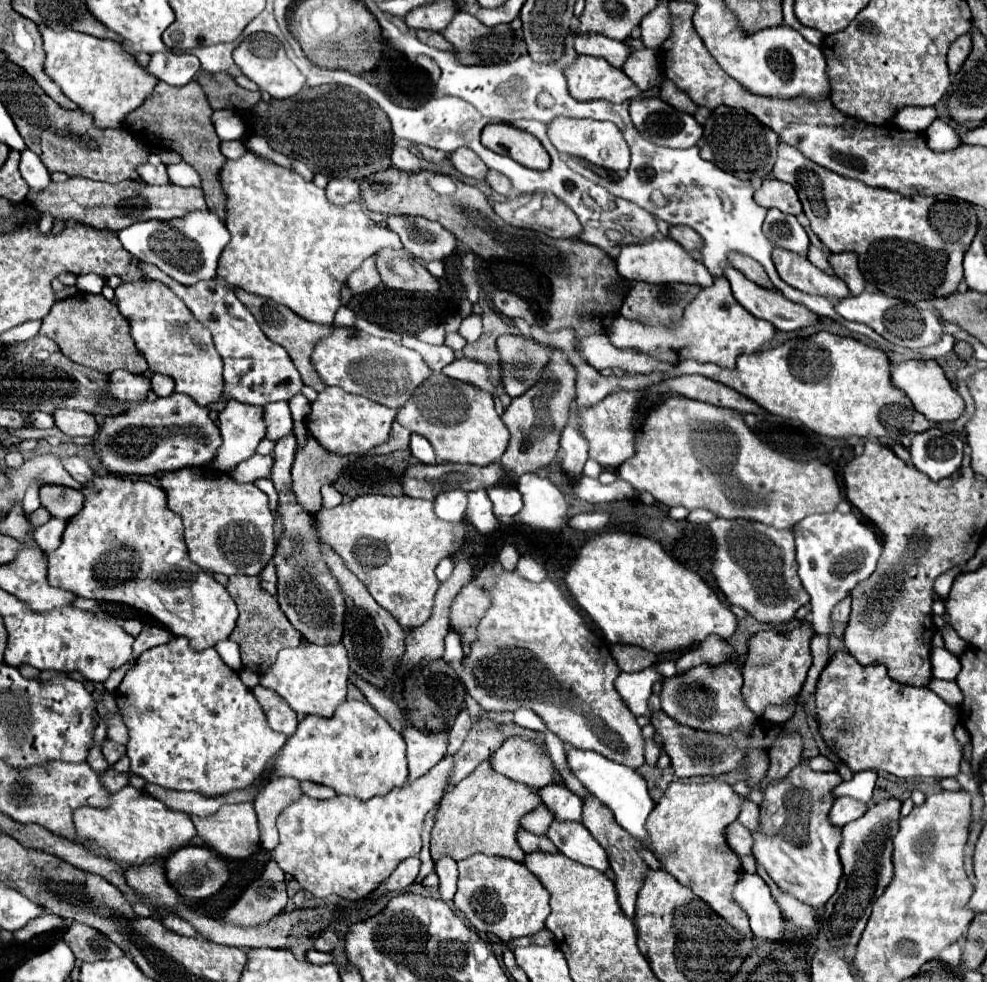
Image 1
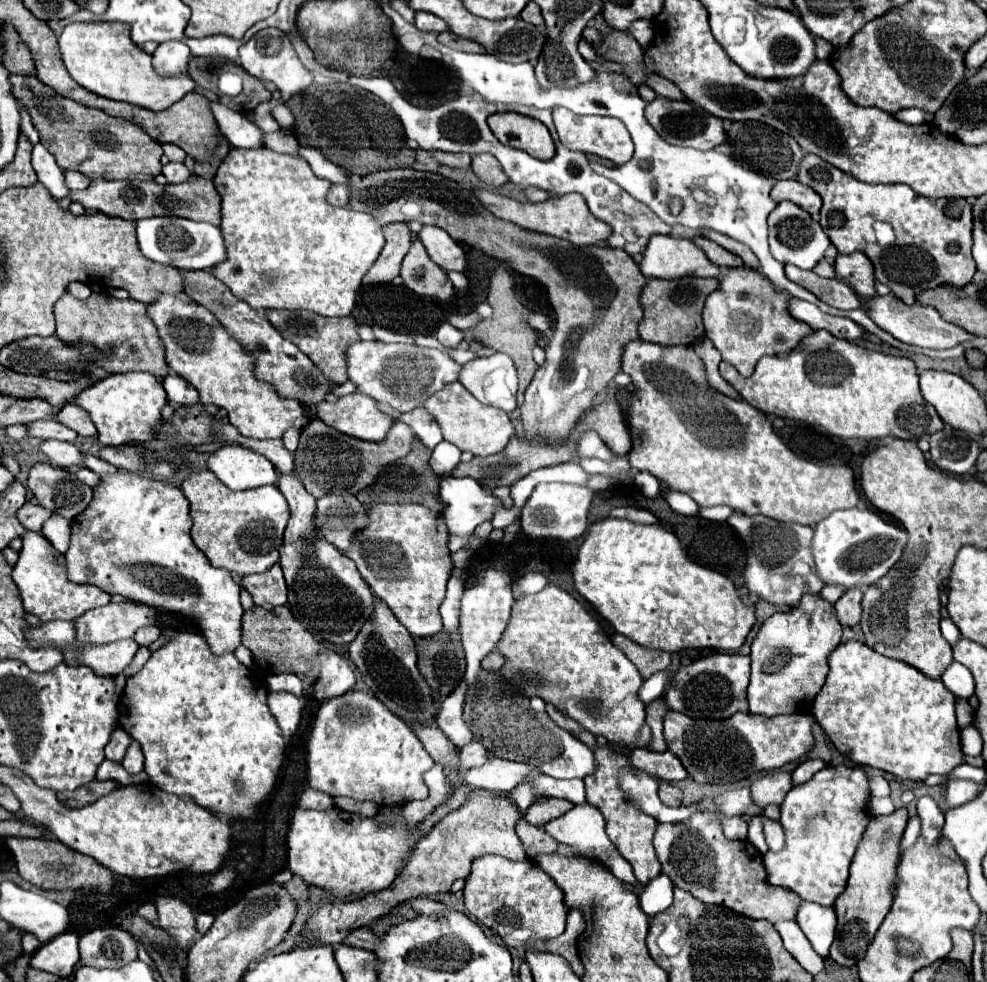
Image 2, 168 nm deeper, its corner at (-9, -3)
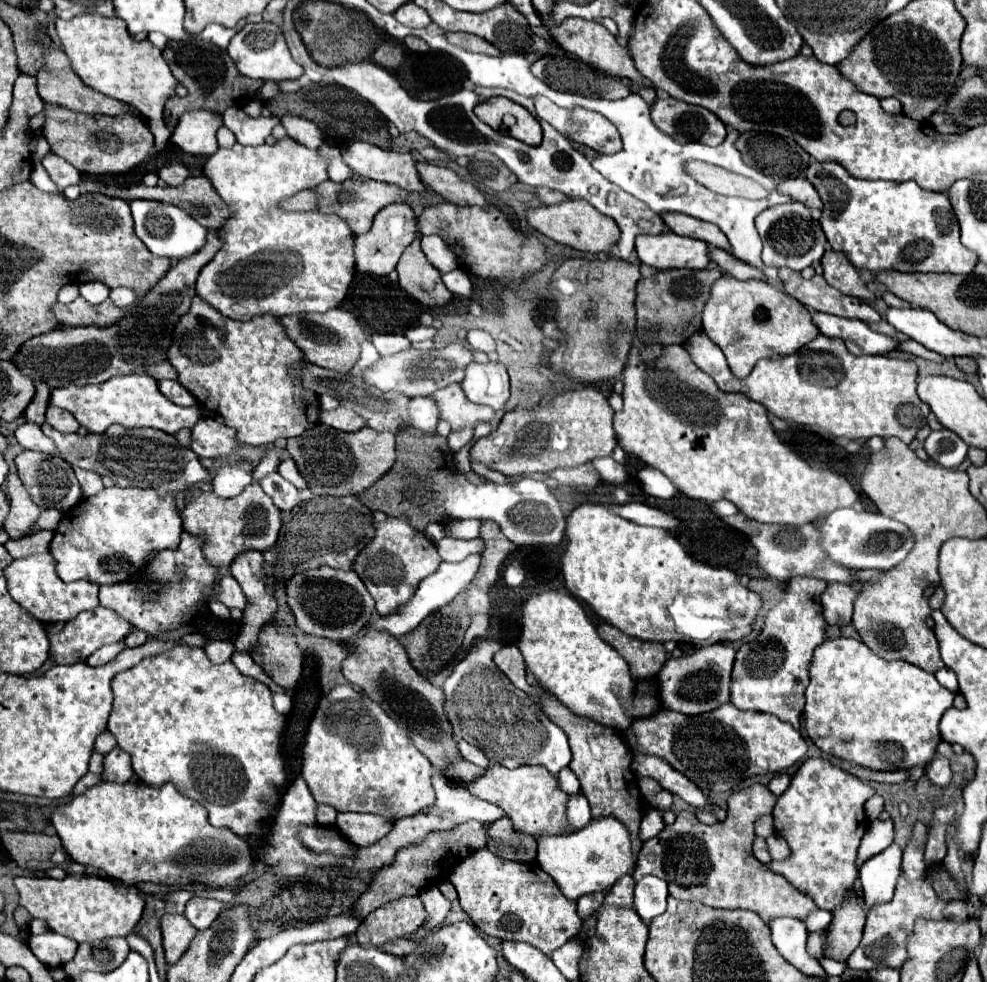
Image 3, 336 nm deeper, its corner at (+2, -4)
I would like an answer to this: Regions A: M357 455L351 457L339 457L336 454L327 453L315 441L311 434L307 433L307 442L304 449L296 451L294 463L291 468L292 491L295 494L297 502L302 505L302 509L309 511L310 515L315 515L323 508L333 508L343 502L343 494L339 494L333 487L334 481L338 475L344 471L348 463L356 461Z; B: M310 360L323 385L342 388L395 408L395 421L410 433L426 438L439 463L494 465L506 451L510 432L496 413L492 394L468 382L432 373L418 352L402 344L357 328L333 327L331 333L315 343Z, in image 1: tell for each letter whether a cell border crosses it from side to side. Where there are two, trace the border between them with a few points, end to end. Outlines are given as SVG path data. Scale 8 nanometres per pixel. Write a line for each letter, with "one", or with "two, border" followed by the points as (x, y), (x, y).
A: two, border (332, 485), (326, 483), (320, 488), (322, 506)
B: two, border (433, 373), (424, 379), (413, 390), (407, 402), (396, 410)

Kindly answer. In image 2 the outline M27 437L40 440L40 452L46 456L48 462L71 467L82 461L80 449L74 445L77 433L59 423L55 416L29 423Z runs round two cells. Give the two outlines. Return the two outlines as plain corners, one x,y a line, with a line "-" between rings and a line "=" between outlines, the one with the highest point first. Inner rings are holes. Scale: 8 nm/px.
55,416
50,419
32,421
28,424
28,438
38,440
57,439
74,442
78,435
63,423
59,423
=
44,439
40,440
39,449
48,462
56,463
61,467
71,467
82,461
80,449
74,445
74,442

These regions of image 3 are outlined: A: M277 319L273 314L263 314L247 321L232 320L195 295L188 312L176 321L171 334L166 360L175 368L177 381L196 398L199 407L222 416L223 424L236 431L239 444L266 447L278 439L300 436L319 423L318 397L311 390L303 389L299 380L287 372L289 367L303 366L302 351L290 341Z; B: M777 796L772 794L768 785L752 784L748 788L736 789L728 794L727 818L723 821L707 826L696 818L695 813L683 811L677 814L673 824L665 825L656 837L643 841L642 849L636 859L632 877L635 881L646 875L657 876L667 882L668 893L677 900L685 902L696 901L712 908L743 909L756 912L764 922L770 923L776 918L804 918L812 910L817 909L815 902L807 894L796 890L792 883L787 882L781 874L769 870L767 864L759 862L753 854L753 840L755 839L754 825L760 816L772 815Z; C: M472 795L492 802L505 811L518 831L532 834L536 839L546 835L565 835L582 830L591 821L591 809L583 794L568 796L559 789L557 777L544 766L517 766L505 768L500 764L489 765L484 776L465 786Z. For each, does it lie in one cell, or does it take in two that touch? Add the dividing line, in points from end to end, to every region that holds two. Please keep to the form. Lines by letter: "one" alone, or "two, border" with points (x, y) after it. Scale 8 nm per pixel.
A: one
B: one
C: two, border (570, 797), (565, 807), (568, 831)

